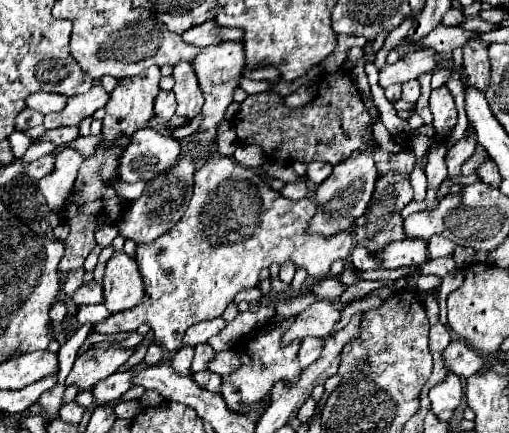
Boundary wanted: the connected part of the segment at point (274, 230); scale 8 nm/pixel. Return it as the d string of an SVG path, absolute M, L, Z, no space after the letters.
M214 153L194 173L194 193L186 215L168 235L136 247L136 263L146 287L144 301L128 311L112 313L94 329L98 333L118 333L136 331L148 323L164 349L178 351L188 327L220 317L234 295L254 287L260 271L270 265L290 261L296 269L306 269L312 279L324 279L334 261L348 259L354 249L354 237L340 233L326 239L304 233L314 213L316 203L312 199L286 199L254 169Z

